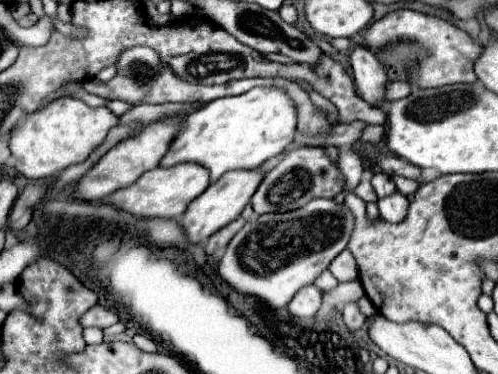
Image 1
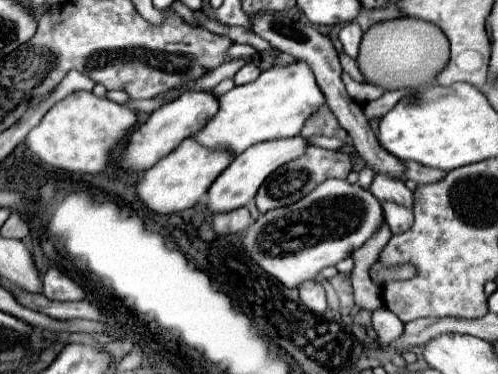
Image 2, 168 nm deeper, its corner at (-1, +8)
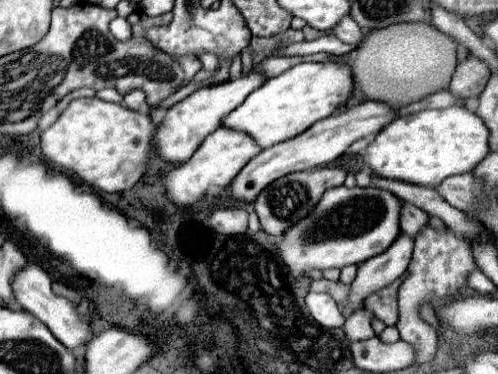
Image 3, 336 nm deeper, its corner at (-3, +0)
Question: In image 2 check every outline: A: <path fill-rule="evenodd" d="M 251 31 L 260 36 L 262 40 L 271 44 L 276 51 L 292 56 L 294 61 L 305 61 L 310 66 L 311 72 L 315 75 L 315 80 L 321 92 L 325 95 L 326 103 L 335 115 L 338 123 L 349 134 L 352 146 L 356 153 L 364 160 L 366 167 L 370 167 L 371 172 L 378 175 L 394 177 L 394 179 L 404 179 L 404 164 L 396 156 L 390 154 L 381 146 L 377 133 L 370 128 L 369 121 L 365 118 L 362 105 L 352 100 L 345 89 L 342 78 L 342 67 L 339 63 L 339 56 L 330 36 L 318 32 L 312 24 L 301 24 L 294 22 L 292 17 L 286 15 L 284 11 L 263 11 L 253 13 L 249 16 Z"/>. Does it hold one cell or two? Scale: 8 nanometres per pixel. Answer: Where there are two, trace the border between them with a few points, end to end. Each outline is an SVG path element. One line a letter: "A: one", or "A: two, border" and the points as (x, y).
A: one

